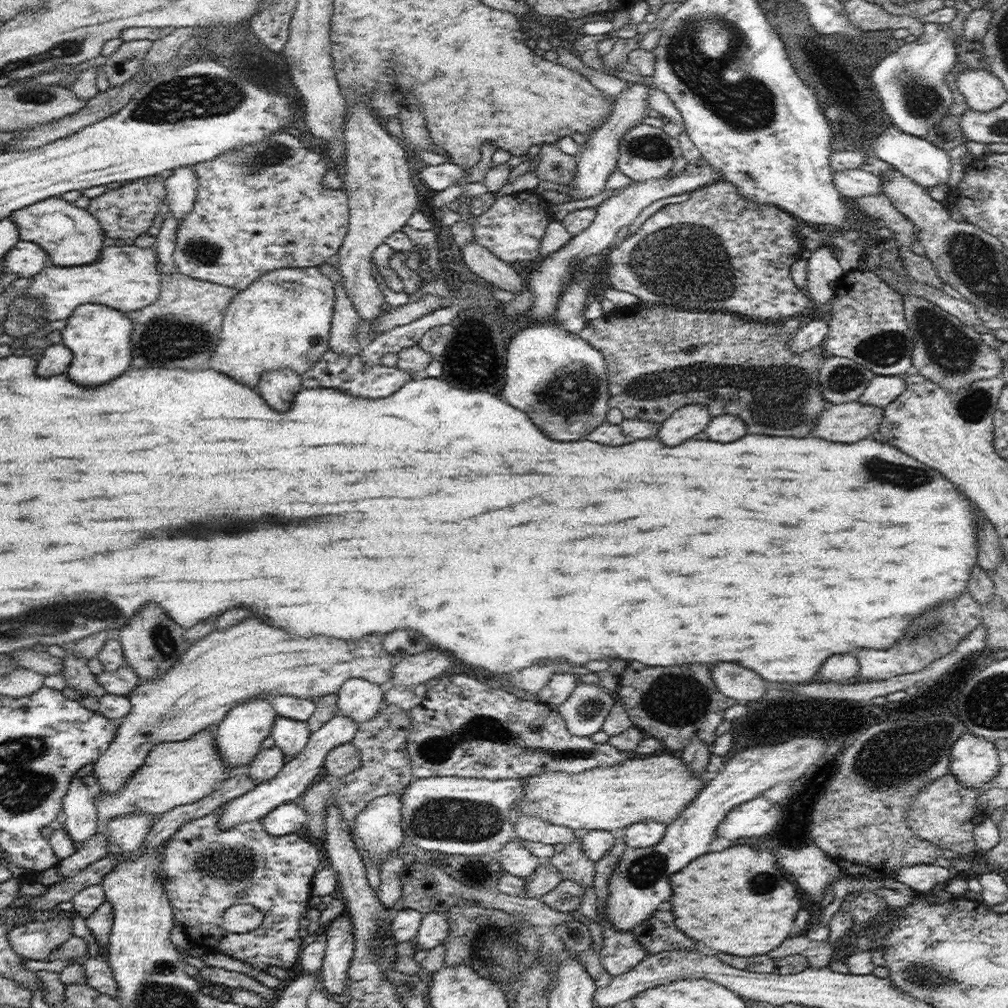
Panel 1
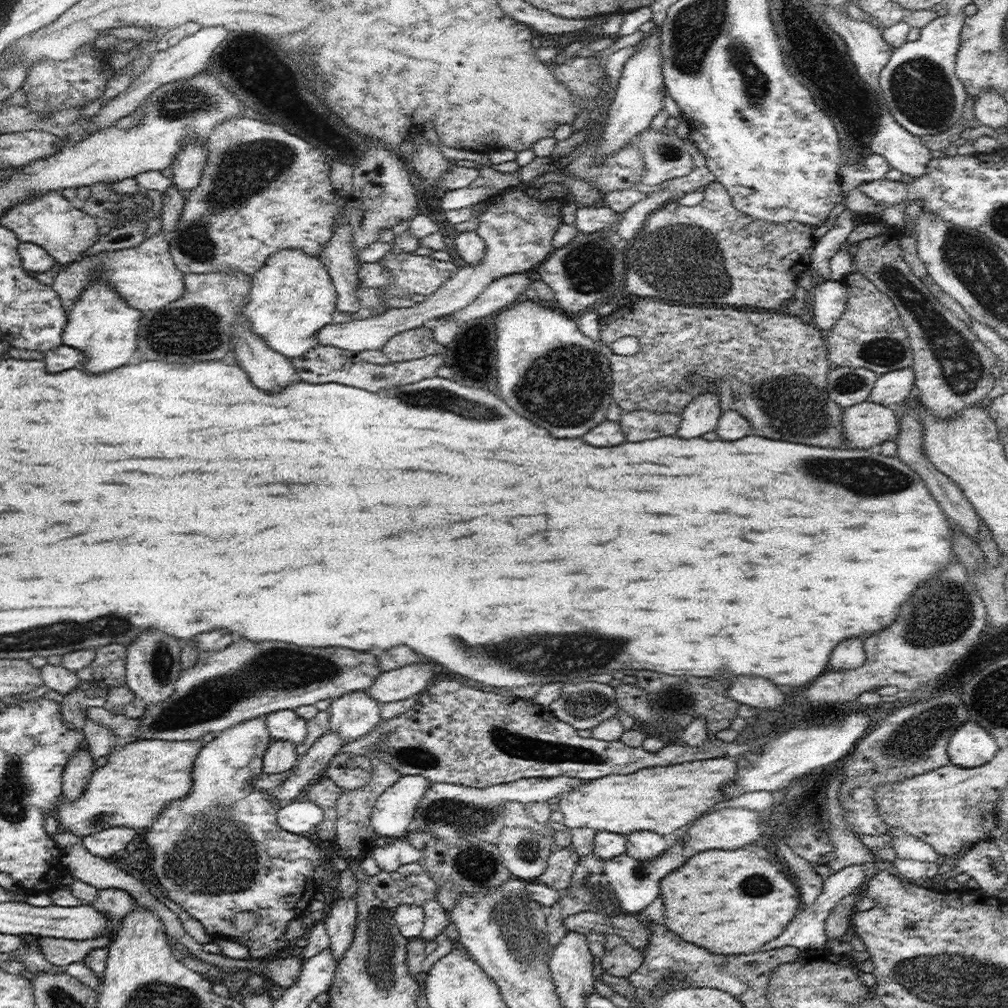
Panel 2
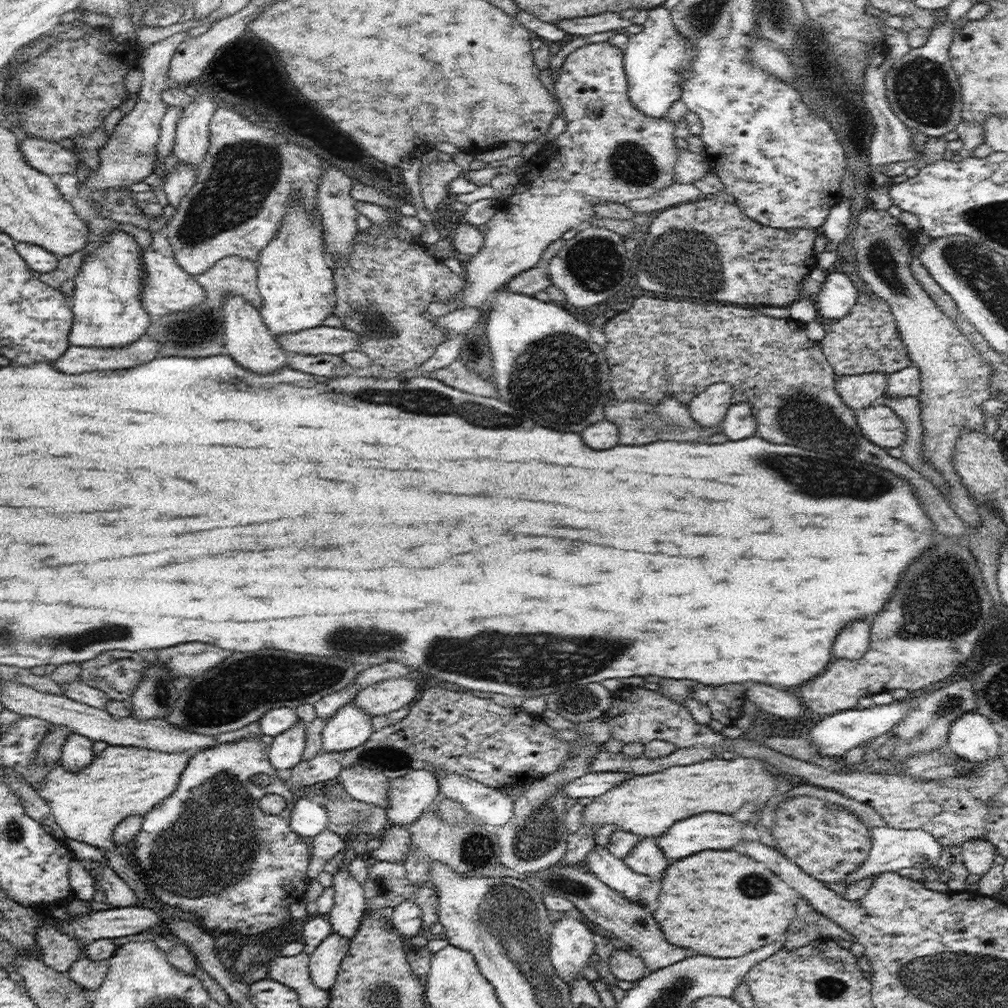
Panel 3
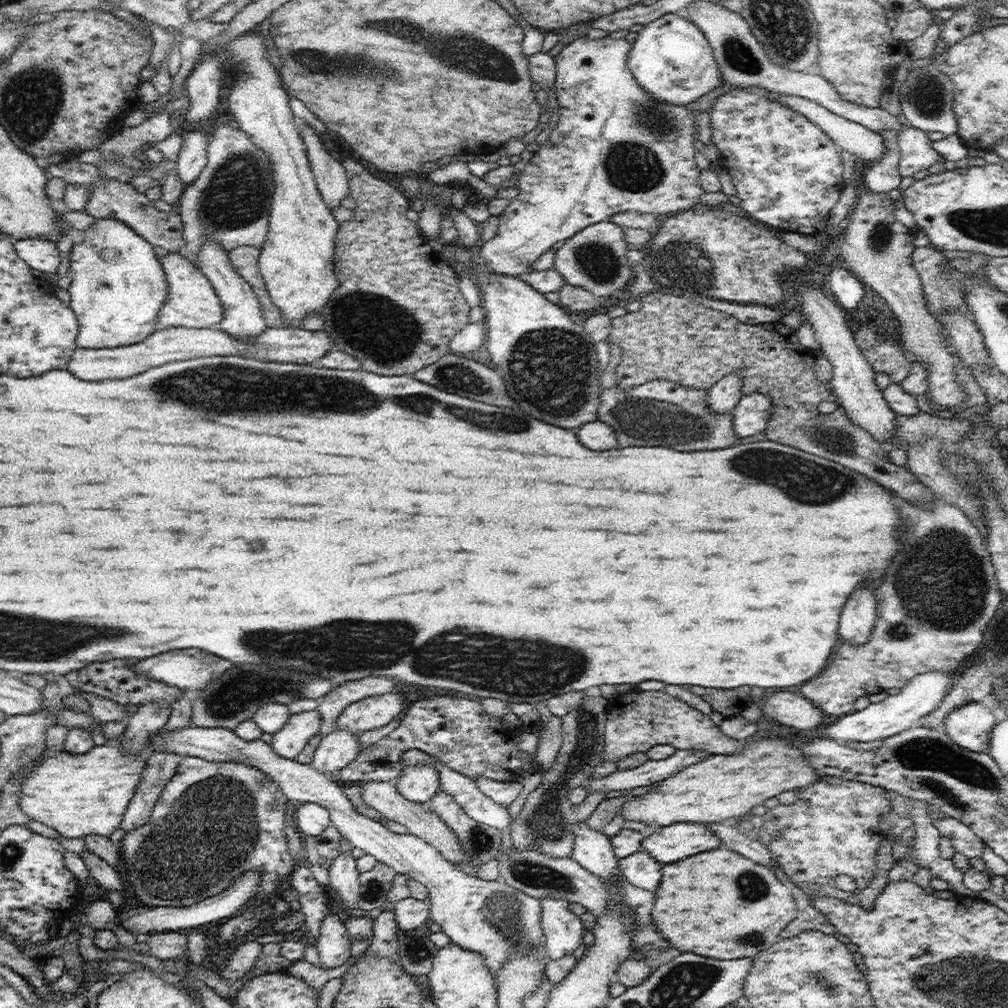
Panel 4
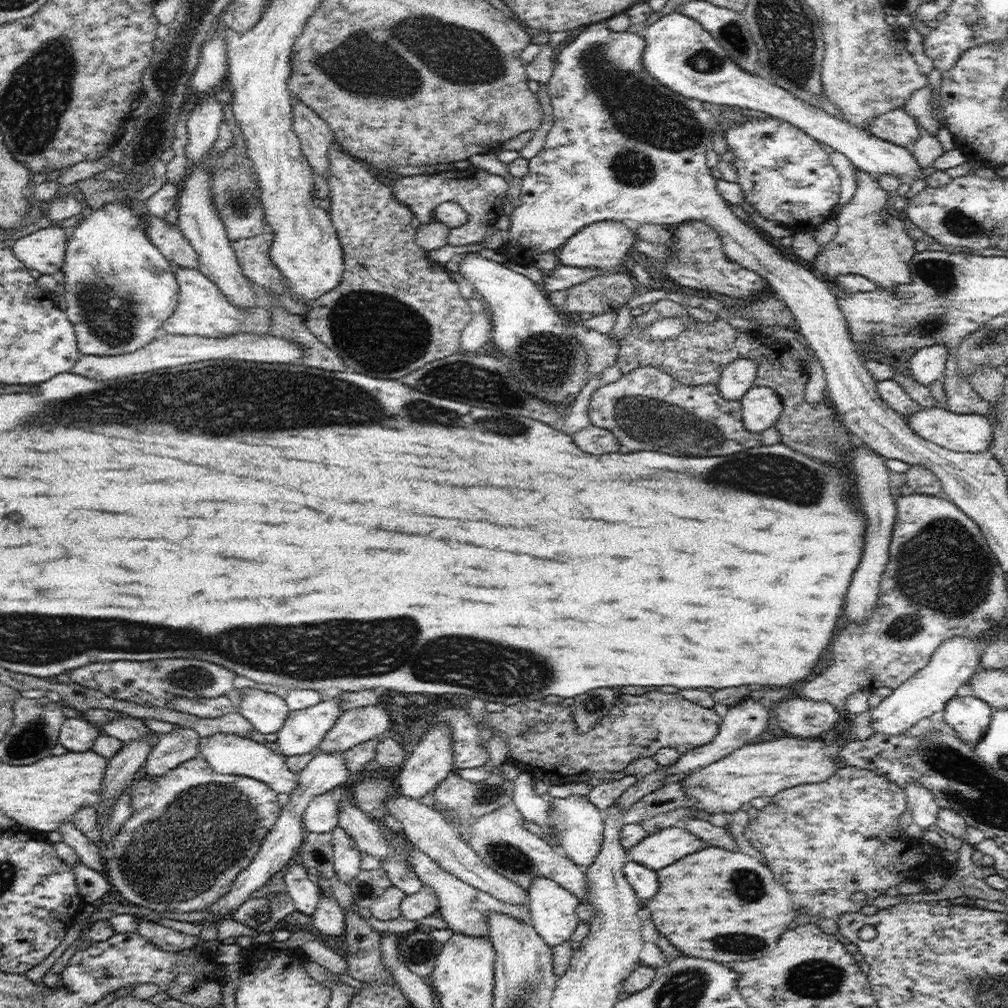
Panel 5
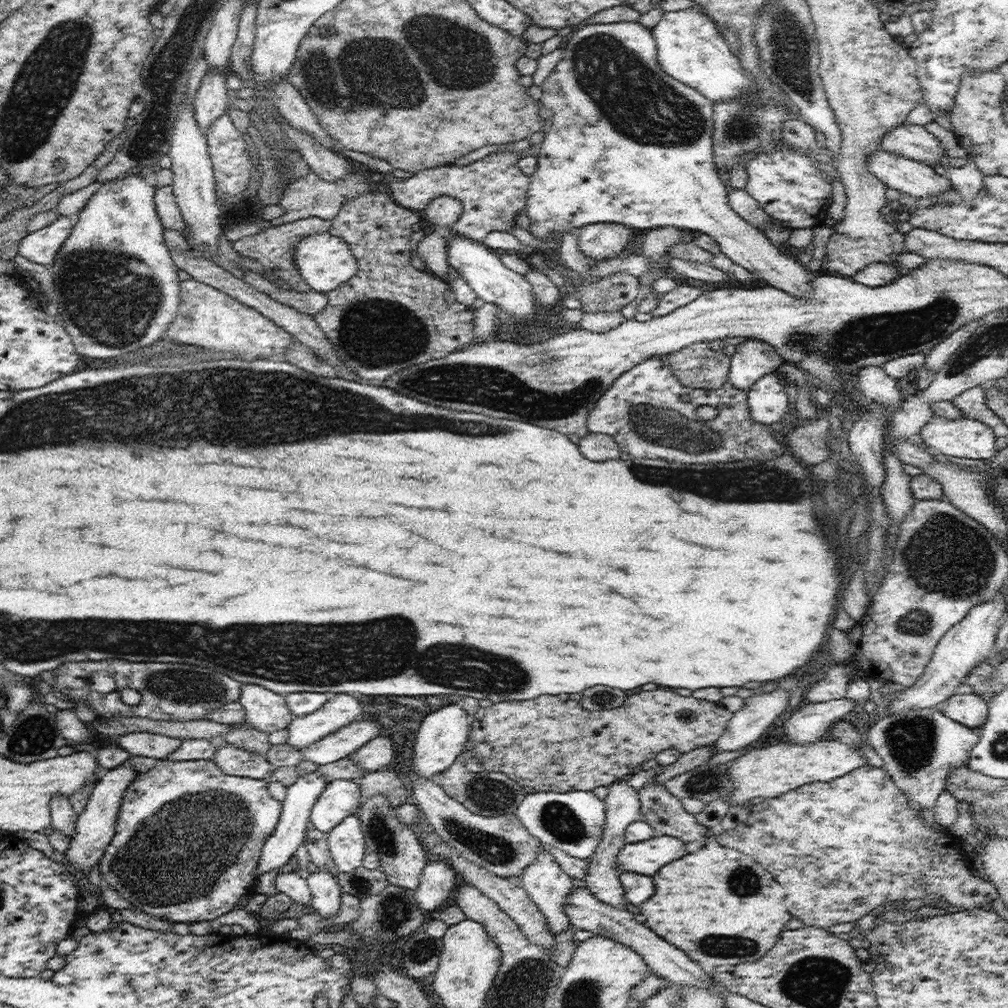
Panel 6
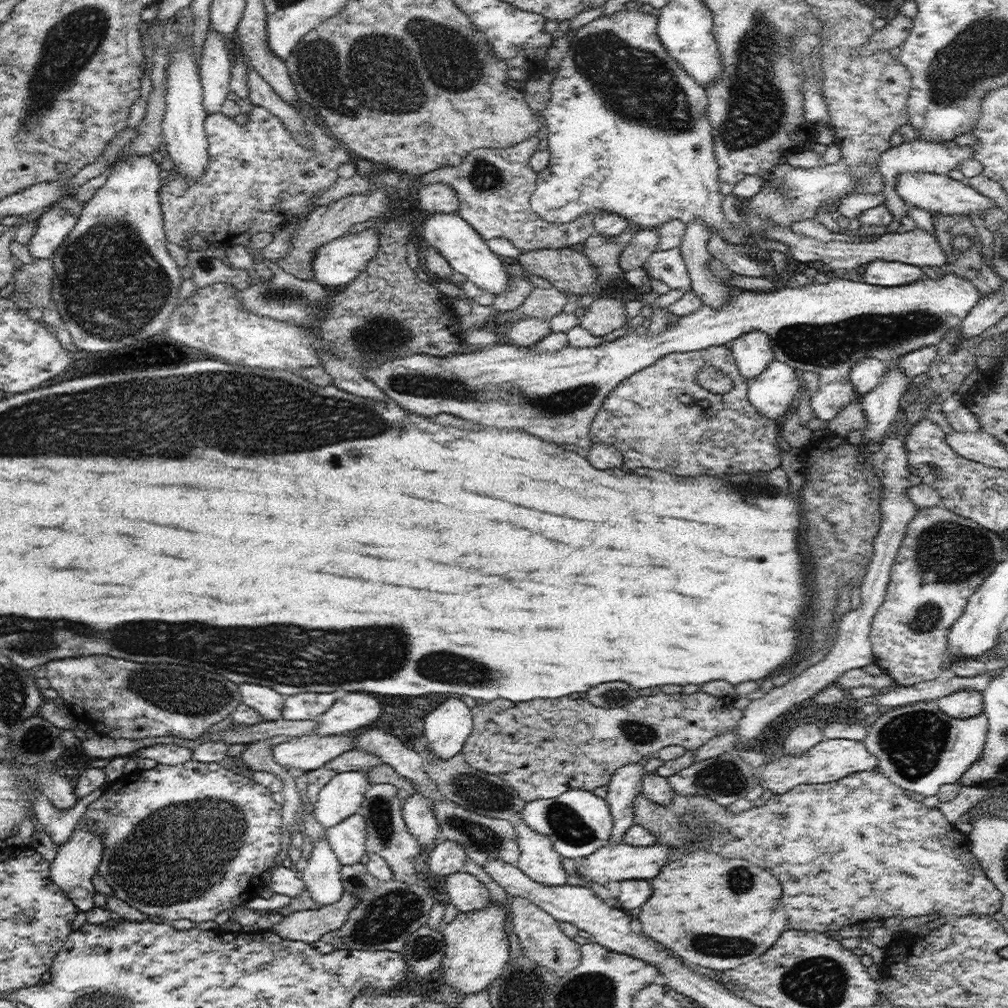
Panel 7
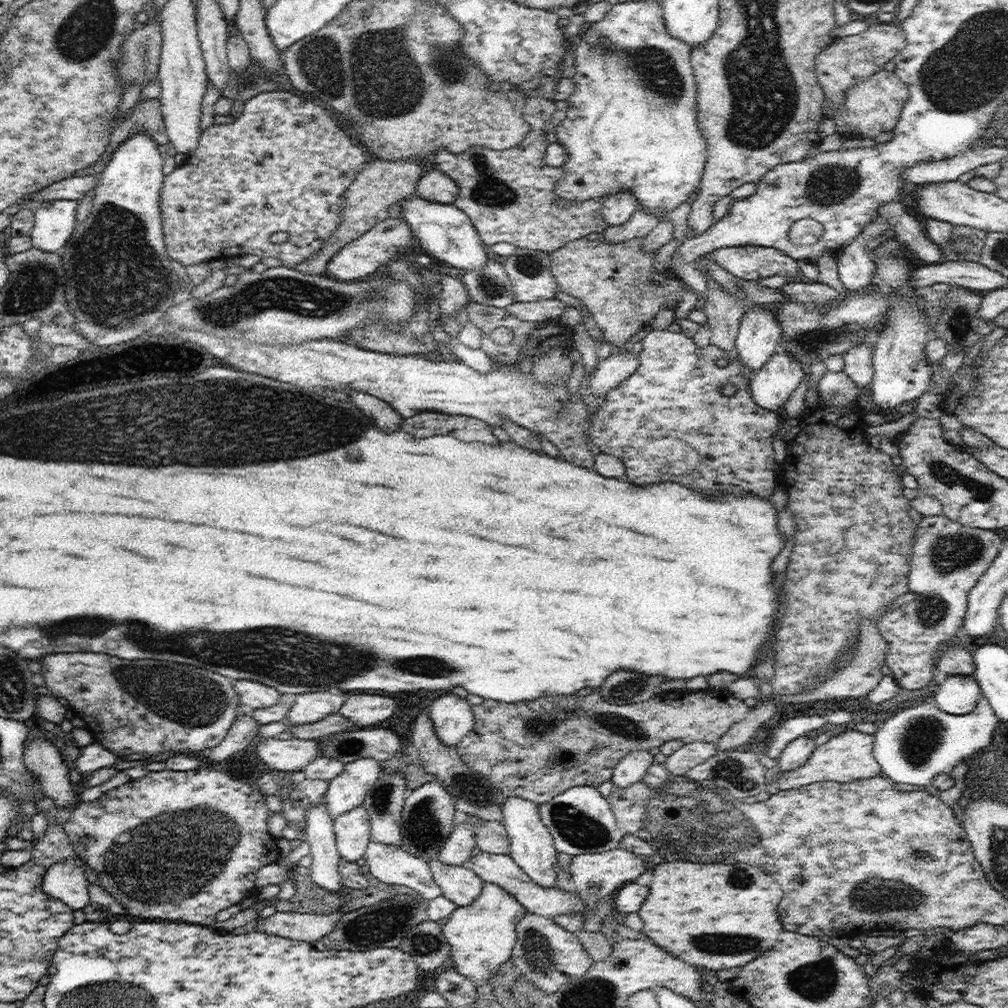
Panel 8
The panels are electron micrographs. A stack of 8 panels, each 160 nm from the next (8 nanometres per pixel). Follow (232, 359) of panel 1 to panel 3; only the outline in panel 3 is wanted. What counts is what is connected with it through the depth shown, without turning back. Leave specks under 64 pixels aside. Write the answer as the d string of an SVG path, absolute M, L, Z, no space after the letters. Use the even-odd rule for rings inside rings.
M296 195L274 238L260 251L257 288L263 300L260 312L268 330L279 336L324 324L336 306L333 267L326 252L321 217L311 215Z

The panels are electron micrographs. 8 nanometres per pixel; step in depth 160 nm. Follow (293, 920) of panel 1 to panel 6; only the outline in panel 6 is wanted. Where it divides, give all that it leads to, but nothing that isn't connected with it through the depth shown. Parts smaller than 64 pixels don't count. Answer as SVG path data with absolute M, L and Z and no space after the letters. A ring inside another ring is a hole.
M156 759L156 766L150 768L148 772L138 773L122 795L115 835L106 847L105 855L99 860L102 879L108 882L114 890L117 890L120 896L128 900L134 909L158 915L172 923L186 922L194 925L202 920L216 920L219 916L230 912L240 898L254 893L257 880L255 872L262 854L262 847L280 820L282 803L270 795L268 784L269 781L266 779L258 780L247 776L226 774L218 768L213 759L184 760L182 762Z

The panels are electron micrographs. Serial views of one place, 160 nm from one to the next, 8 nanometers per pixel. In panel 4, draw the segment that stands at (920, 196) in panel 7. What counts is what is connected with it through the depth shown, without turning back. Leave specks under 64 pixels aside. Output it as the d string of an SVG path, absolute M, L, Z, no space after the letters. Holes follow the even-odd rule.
M669 13L644 26L637 35L627 65L640 88L657 102L687 105L723 86L722 74L706 36L689 20ZM776 93L775 98L779 98L782 104L789 106L794 112L799 112L810 122L817 124L818 128L821 128L832 139L832 143L834 143L837 148L854 154L858 159L868 162L869 165L874 161L880 161L880 159L884 157L884 153L886 153L886 144L884 144L884 137L880 133L874 132L862 126L862 124L848 120L843 116L838 116L809 98L778 93Z

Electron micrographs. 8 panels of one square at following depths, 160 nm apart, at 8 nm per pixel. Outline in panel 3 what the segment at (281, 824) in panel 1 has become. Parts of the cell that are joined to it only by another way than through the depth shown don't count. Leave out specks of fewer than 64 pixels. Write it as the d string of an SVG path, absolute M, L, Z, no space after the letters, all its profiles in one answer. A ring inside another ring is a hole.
M308 797L295 802L291 812L290 826L301 837L312 840L320 832L327 829L329 816L327 808L312 802Z

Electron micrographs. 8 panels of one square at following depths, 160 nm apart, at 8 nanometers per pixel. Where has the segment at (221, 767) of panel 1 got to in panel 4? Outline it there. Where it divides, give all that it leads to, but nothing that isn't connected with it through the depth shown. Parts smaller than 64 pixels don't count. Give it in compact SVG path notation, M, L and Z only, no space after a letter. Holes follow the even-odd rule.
M108 743L94 745L86 754L75 755L68 751L44 757L44 760L32 770L23 774L20 785L20 808L22 812L36 822L51 826L68 838L80 838L86 835L108 837L121 822L132 795L137 791L142 773L148 762L148 754L125 754L120 744Z

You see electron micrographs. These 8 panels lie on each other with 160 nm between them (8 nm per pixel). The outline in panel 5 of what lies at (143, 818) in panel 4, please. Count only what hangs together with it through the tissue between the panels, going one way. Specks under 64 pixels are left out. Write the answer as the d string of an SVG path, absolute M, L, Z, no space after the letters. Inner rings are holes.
M189 726L178 731L158 734L146 758L145 777L155 779L177 768L182 762L199 756L199 734Z

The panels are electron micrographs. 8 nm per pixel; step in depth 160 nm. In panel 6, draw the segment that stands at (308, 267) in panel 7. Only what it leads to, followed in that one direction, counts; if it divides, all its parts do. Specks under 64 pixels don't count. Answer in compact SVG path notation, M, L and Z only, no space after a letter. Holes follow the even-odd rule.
M309 216L308 218L300 218L294 222L287 222L278 226L271 226L269 229L260 231L258 234L249 235L242 239L232 242L232 247L236 252L243 254L248 261L255 259L258 263L256 267L266 267L269 271L276 272L282 280L286 280L290 284L291 289L297 292L308 292L308 283L299 273L295 263L295 248L297 248L299 240L305 236L316 234L317 232L329 232L332 226L332 219L323 219L319 216Z

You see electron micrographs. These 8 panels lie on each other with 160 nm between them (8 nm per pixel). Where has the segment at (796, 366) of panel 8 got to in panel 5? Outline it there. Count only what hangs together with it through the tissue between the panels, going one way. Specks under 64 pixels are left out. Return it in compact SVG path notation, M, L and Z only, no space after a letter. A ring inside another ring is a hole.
M754 385L747 390L741 403L744 426L753 433L761 433L773 426L783 411L778 393L764 385Z

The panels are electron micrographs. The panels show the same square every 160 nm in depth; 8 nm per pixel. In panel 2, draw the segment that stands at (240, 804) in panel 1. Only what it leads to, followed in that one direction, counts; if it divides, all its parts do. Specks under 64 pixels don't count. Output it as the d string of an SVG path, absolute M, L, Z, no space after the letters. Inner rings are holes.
M326 731L305 754L300 755L296 767L290 770L290 775L280 785L270 791L271 799L280 804L296 798L316 775L323 775L330 760L338 754L346 744L337 732Z

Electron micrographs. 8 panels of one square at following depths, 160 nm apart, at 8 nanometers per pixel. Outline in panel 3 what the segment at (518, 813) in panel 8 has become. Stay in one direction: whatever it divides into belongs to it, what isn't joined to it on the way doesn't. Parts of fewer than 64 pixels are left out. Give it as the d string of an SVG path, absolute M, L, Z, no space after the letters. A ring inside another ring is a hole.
M562 915L551 928L549 959L566 984L583 976L585 964L594 954L594 930L586 920Z

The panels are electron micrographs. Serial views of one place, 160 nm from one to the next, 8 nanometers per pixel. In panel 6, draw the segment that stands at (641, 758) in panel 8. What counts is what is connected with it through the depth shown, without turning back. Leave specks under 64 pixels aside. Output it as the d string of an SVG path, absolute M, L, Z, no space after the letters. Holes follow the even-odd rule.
M615 781L609 786L608 795L605 798L605 830L602 840L591 856L587 873L584 878L586 888L598 897L603 903L611 907L626 909L625 892L620 880L620 872L617 869L617 854L620 849L627 843L625 839L625 830L629 824L638 821L641 816L641 802L639 791L637 791L628 781Z

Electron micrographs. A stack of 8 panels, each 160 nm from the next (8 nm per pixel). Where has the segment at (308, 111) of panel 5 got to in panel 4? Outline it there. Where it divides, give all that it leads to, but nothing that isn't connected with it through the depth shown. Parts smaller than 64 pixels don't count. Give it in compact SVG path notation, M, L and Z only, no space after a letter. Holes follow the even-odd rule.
M299 122L298 125L319 193L332 210L340 206L340 201L349 193L347 172L337 156L324 148L324 140L316 136L316 130L312 130L306 122Z

